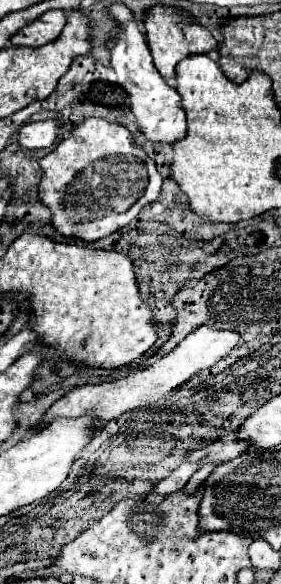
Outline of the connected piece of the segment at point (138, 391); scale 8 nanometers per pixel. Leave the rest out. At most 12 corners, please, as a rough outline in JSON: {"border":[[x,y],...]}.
{"border":[[197,327],[151,367],[83,385],[47,409],[105,427],[159,401],[239,345],[237,331]]}

